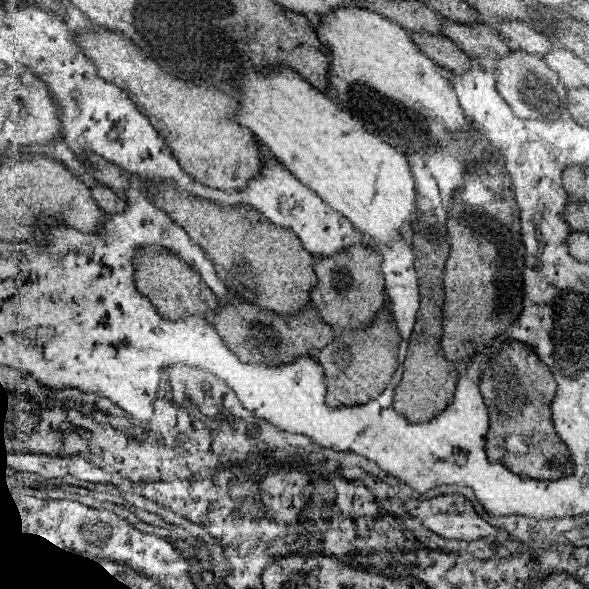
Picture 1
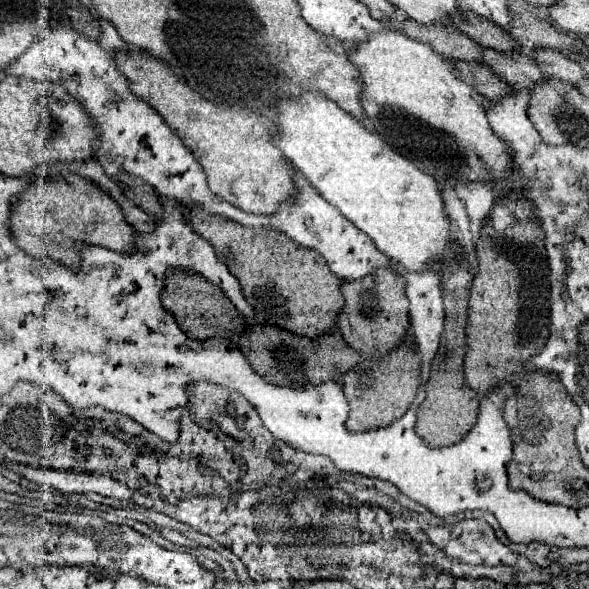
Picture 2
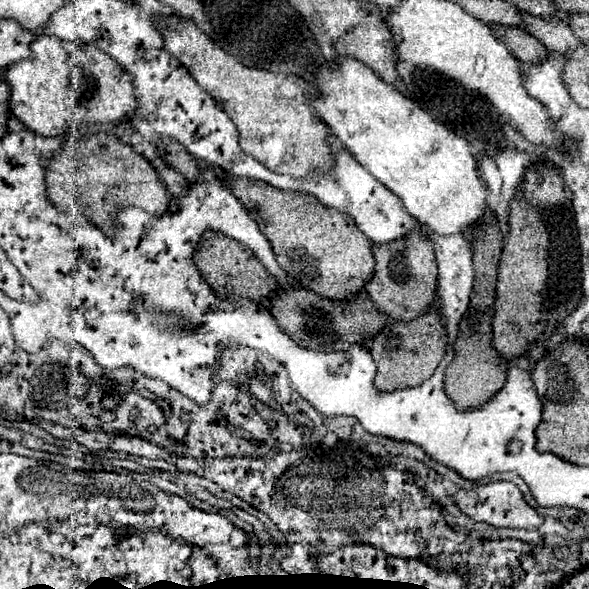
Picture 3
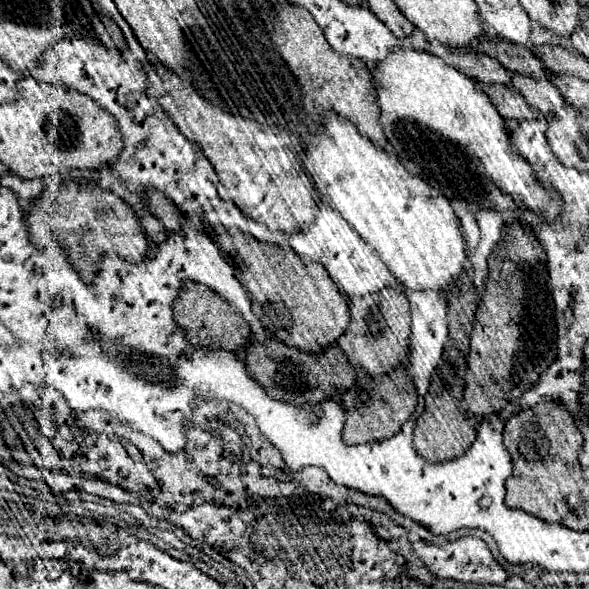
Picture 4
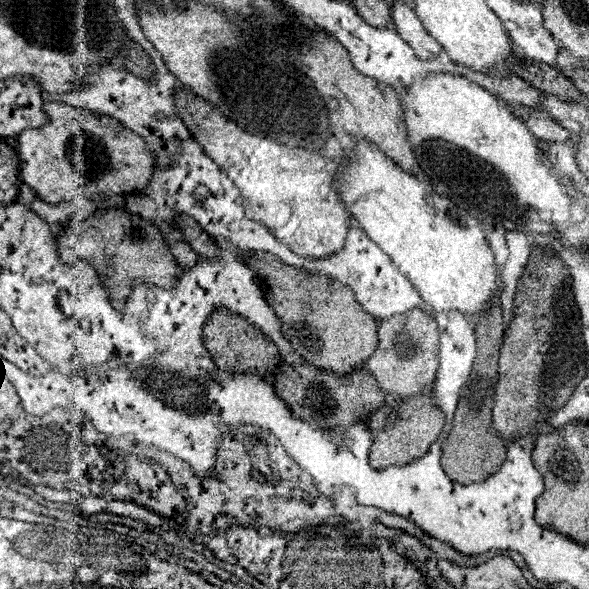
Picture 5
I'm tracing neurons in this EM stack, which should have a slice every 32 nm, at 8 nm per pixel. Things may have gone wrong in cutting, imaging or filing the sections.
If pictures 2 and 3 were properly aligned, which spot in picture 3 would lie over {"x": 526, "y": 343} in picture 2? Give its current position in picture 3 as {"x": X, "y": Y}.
{"x": 555, "y": 304}

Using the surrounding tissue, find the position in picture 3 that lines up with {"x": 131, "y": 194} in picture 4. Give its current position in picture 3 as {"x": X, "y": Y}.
{"x": 153, "y": 150}

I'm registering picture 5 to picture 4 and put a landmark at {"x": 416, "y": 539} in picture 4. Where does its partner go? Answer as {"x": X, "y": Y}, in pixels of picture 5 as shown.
{"x": 447, "y": 558}

